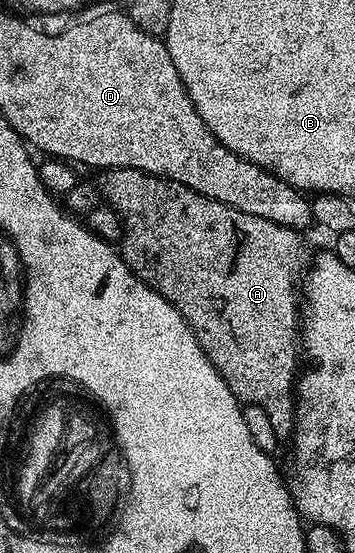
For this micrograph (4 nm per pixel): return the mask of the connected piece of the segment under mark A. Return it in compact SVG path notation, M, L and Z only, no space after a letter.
M107 168L101 173L102 180L100 179L100 187L102 189L102 199L107 205L116 212L119 218L122 220L122 238L120 241L120 251L122 253L122 260L130 267L132 271L137 274L142 281L145 282L152 290L156 290L156 294L160 294L168 302L172 302L172 306L176 306L176 310L184 318L184 322L192 330L192 334L196 338L196 342L200 342L200 346L204 350L204 354L212 362L212 366L216 366L216 370L220 374L220 378L224 378L224 382L228 386L228 390L232 390L232 394L239 400L243 405L249 406L251 404L254 408L259 408L260 411L266 415L266 420L270 423L270 428L278 436L289 437L293 433L294 426L296 423L296 377L300 372L300 364L298 368L298 352L300 356L300 285L304 280L304 273L308 268L308 256L306 260L306 244L302 241L303 233L297 228L289 228L288 226L280 226L276 222L268 222L268 218L256 218L252 214L244 214L240 210L230 208L226 204L216 202L212 198L207 196L201 196L196 190L192 190L188 186L184 186L180 182L172 182L166 180L163 176L150 176L146 172L140 170L132 170L131 168Z

